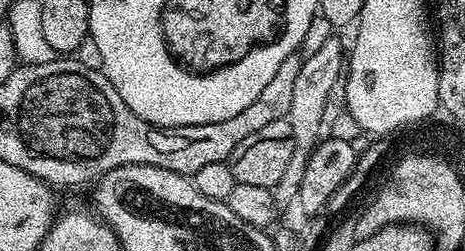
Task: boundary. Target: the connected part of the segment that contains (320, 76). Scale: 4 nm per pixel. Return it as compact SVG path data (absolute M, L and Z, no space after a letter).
M338 35L329 37L320 47L320 51L309 54L302 62L300 75L296 75L296 84L294 90L292 90L289 115L286 118L292 127L293 155L288 162L287 170L284 171L282 178L280 178L280 183L272 191L277 206L292 205L297 202L300 182L304 177L304 168L307 166L307 160L311 155L311 151L314 150L322 135L320 122L327 92L329 92L331 84L340 79L343 71L344 49L342 53L342 41L338 38Z

